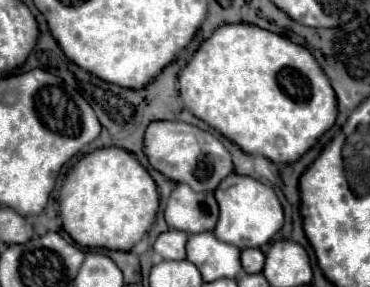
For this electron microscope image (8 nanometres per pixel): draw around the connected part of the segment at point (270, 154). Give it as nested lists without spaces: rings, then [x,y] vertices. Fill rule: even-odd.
[[[223,24],[193,54],[179,74],[179,92],[185,108],[219,130],[247,154],[261,154],[279,164],[297,162],[325,134],[337,118],[337,96],[311,52],[285,36],[253,24]]]

